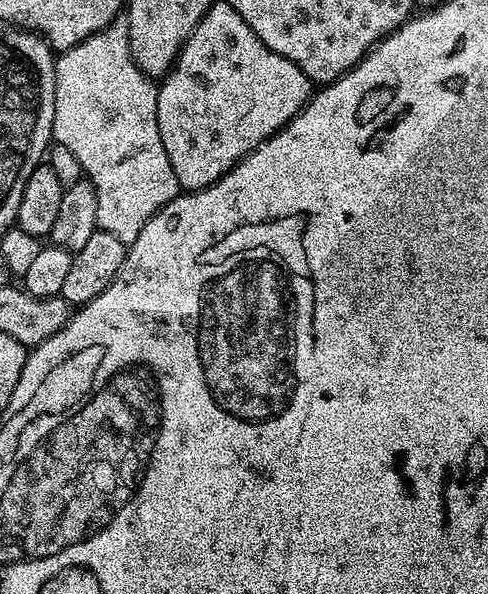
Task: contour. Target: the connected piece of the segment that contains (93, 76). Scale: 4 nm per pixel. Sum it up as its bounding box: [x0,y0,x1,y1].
[51,20,181,244]

